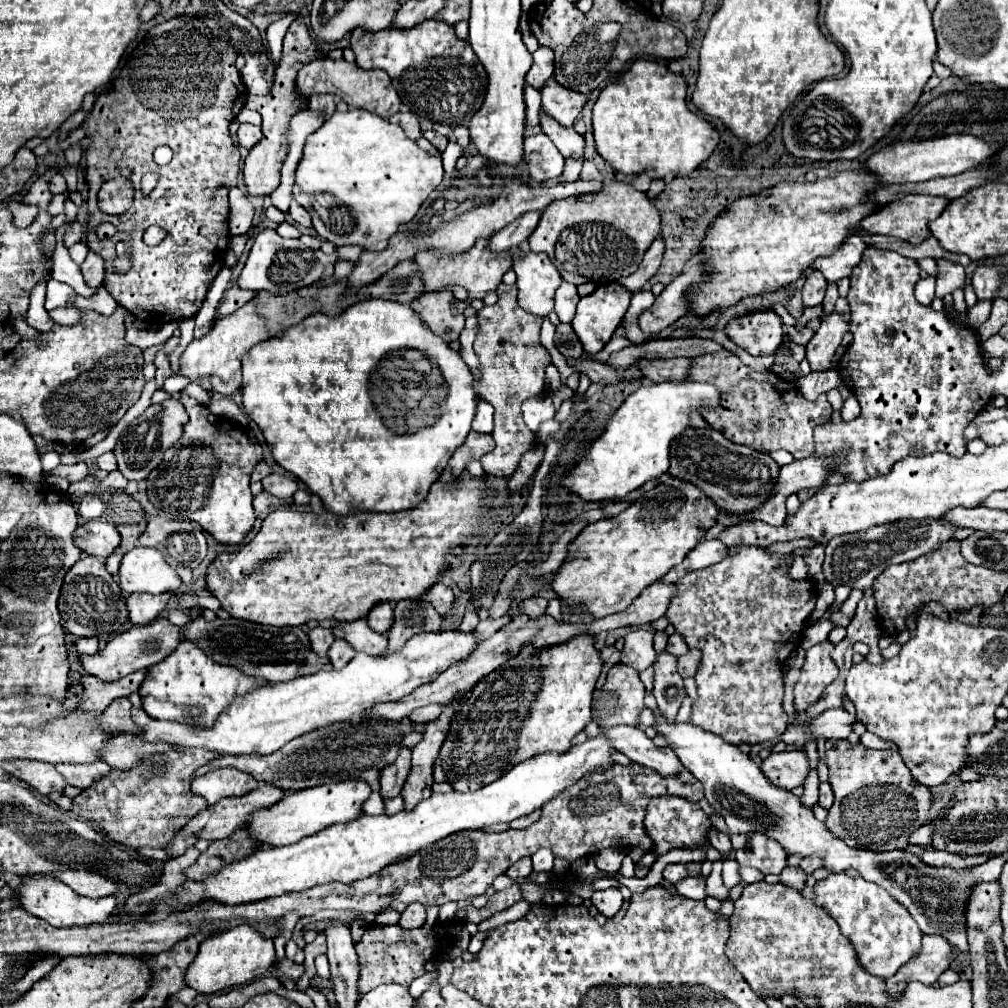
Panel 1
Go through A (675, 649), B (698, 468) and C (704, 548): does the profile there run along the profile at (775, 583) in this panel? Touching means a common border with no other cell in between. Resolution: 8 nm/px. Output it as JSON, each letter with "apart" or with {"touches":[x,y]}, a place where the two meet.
{"A":{"touches":[683,640]},"B":"apart","C":{"touches":[705,567]}}

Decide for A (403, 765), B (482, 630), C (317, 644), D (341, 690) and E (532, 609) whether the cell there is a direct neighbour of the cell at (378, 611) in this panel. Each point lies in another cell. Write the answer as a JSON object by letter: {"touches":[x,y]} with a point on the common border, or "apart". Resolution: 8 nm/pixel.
{"A":"apart","B":"apart","C":"apart","D":"apart","E":"apart"}

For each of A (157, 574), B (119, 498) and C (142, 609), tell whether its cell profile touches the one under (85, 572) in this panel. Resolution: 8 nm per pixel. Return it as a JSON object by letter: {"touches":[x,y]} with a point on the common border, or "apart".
{"A":{"touches":[118,583]},"B":{"touches":[108,569]},"C":{"touches":[127,608]}}

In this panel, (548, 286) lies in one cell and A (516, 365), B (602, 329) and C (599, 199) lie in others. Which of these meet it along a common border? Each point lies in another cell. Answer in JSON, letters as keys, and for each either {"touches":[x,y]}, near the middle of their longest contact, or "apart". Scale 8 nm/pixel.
{"A":{"touches":[523,308]},"B":"apart","C":{"touches":[549,258]}}

